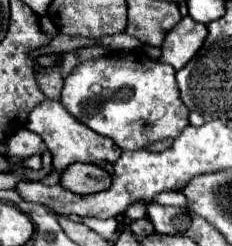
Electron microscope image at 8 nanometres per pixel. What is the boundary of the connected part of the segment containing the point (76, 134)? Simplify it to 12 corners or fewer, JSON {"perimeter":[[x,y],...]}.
{"perimeter":[[60,101],[40,103],[26,127],[52,167],[114,163],[120,147],[84,127]]}

